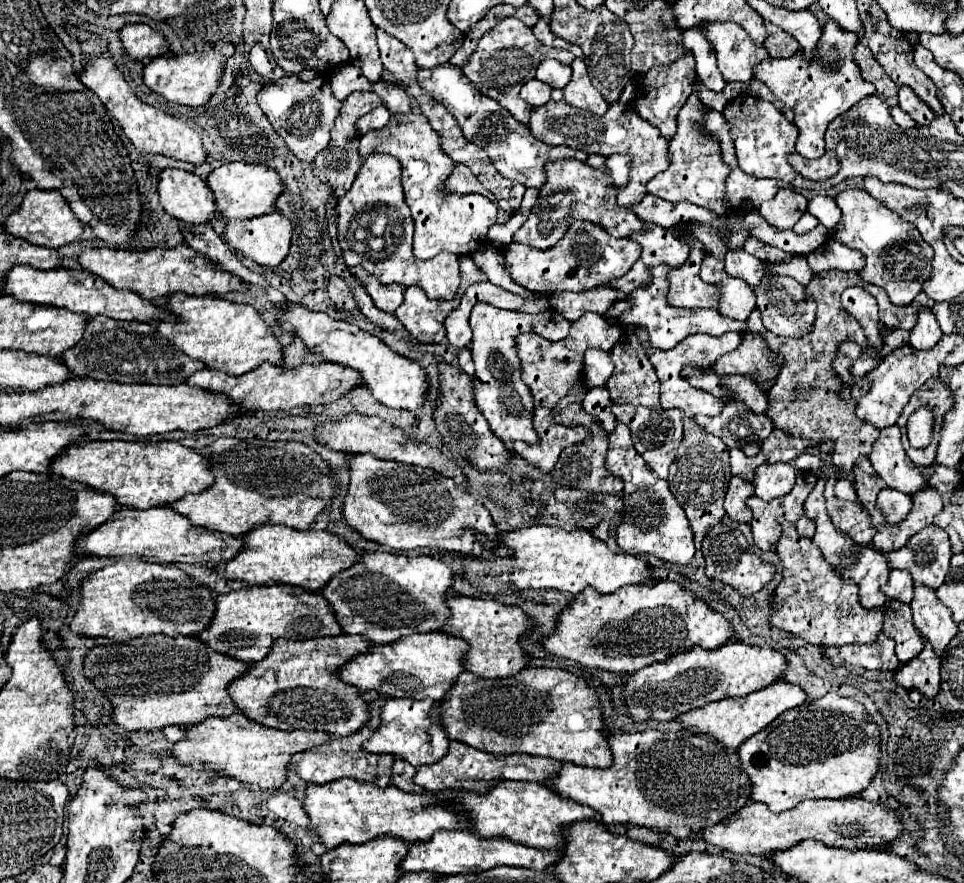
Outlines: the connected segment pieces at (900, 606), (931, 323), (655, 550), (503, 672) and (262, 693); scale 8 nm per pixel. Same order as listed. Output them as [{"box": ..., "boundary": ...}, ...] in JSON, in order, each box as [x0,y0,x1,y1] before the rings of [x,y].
[{"box":[883,599,923,663],"boundary":[[[891,599],[885,605],[883,633],[889,635],[897,643],[895,645],[895,655],[901,663],[907,663],[909,659],[917,657],[923,651],[923,639],[911,623],[909,605],[899,601],[899,599]]]},{"box":[909,307,943,349],"boundary":[[[923,307],[917,311],[917,325],[909,333],[911,333],[909,345],[915,349],[933,349],[935,343],[943,335],[937,319],[929,307]]]},{"box":[605,423,695,567],"boundary":[[[619,423],[613,435],[609,435],[609,451],[605,467],[607,471],[611,471],[611,475],[621,477],[625,483],[623,487],[625,515],[621,525],[617,527],[617,545],[627,553],[655,555],[657,559],[677,567],[691,563],[695,547],[693,547],[693,531],[689,521],[685,519],[685,511],[669,491],[667,481],[659,481],[659,477],[653,475],[643,457],[635,451],[631,443],[631,431],[623,423]]]},{"box":[443,595,533,679],"boundary":[[[461,595],[445,597],[451,615],[445,619],[443,631],[469,643],[469,651],[463,655],[465,671],[481,675],[483,679],[501,679],[519,673],[527,665],[519,639],[533,625],[519,607],[501,605],[495,599],[471,599]]]},{"box":[229,633,371,737],"boundary":[[[347,633],[307,641],[277,639],[265,659],[251,663],[245,675],[229,683],[229,695],[243,715],[265,727],[283,731],[313,729],[345,737],[367,721],[367,703],[359,697],[359,689],[343,683],[335,671],[345,659],[365,653],[369,647],[371,641]]]}]

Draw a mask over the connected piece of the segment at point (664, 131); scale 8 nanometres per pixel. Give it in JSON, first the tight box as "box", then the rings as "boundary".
{"box":[633,51,695,139],"boundary":[[[687,51],[681,59],[677,59],[669,67],[653,67],[645,75],[641,87],[637,89],[637,97],[633,101],[633,103],[637,103],[637,115],[641,119],[649,121],[653,127],[657,127],[665,139],[671,139],[677,129],[675,117],[693,91],[693,79],[695,79],[695,61],[693,61],[691,51]]]}

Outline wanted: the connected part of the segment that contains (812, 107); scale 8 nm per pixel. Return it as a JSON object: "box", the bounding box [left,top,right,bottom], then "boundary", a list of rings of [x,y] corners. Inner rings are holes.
{"box":[755,19,875,159],"boundary":[[[827,19],[821,31],[821,43],[817,43],[817,51],[813,59],[805,59],[803,51],[795,51],[789,59],[763,59],[755,69],[755,79],[761,79],[773,95],[789,109],[795,111],[795,121],[799,127],[797,153],[807,159],[819,159],[825,153],[823,135],[827,125],[863,97],[875,93],[871,83],[863,83],[861,71],[857,63],[853,63],[853,47],[859,43],[853,31],[841,31],[833,19]]]}

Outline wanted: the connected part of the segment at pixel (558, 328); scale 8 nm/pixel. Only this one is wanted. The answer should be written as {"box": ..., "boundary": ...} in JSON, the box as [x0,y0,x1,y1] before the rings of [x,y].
{"box":[471,303,571,445],"boundary":[[[477,303],[471,311],[471,355],[475,363],[473,387],[475,387],[475,403],[491,425],[491,431],[505,443],[525,441],[529,445],[539,443],[539,435],[533,427],[533,395],[523,381],[521,363],[517,355],[517,335],[521,333],[537,333],[545,339],[559,341],[569,335],[571,323],[557,315],[557,311],[549,309],[543,313],[523,313],[523,311],[507,311],[497,309],[489,303]]]}

